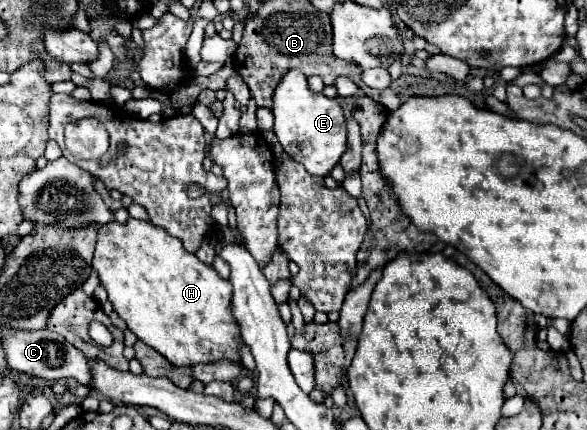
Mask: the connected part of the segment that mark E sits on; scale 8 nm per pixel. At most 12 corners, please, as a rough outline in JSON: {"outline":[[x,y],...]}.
{"outline":[[292,69],[274,91],[274,133],[310,175],[346,151],[338,101]]}

